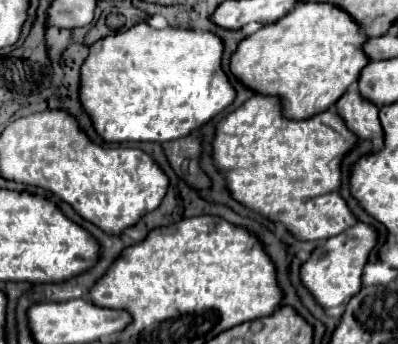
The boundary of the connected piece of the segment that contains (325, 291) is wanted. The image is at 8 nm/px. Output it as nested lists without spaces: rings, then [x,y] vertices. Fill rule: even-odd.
[[[362,222],[318,244],[318,248],[310,254],[310,258],[300,266],[300,280],[306,286],[306,290],[312,294],[318,306],[322,308],[340,306],[348,302],[354,294],[358,294],[358,290],[362,288],[360,276],[362,276],[366,258],[370,250],[374,248],[374,244],[376,244],[376,230]]]

